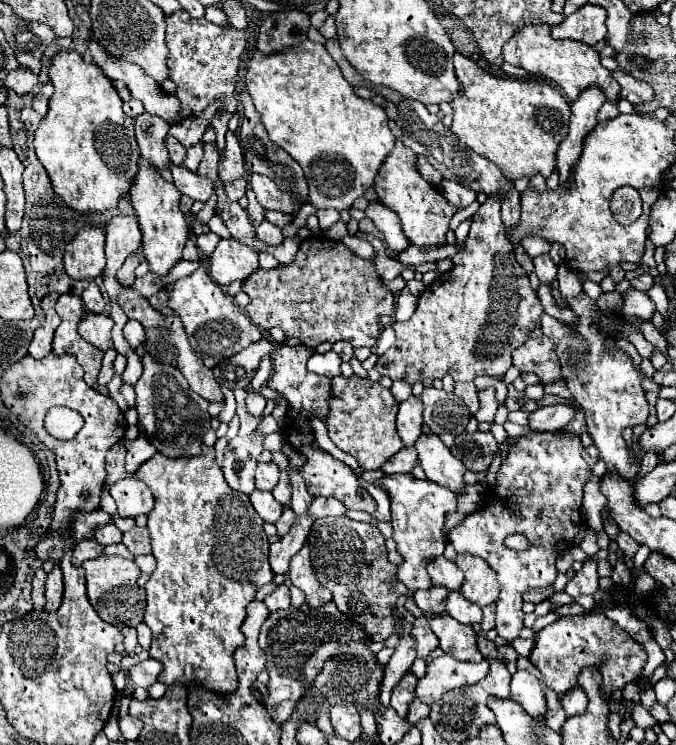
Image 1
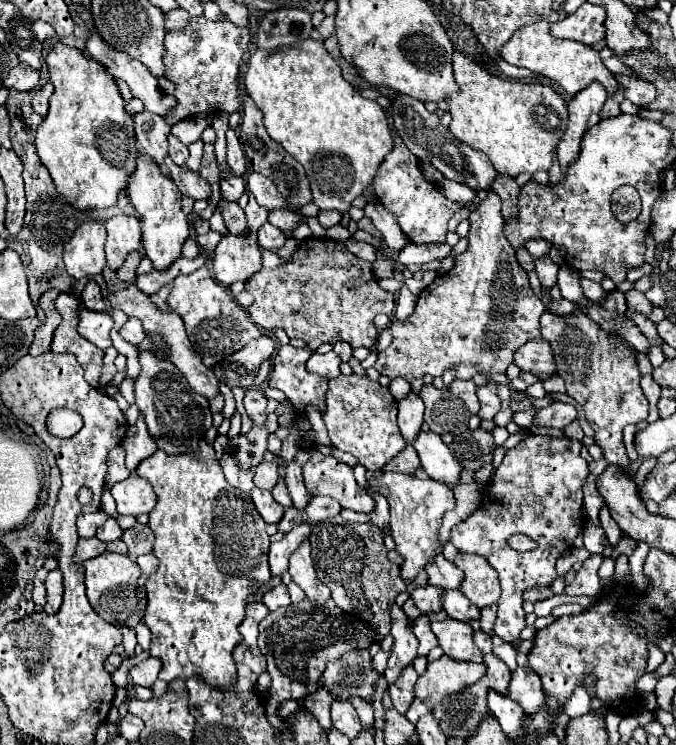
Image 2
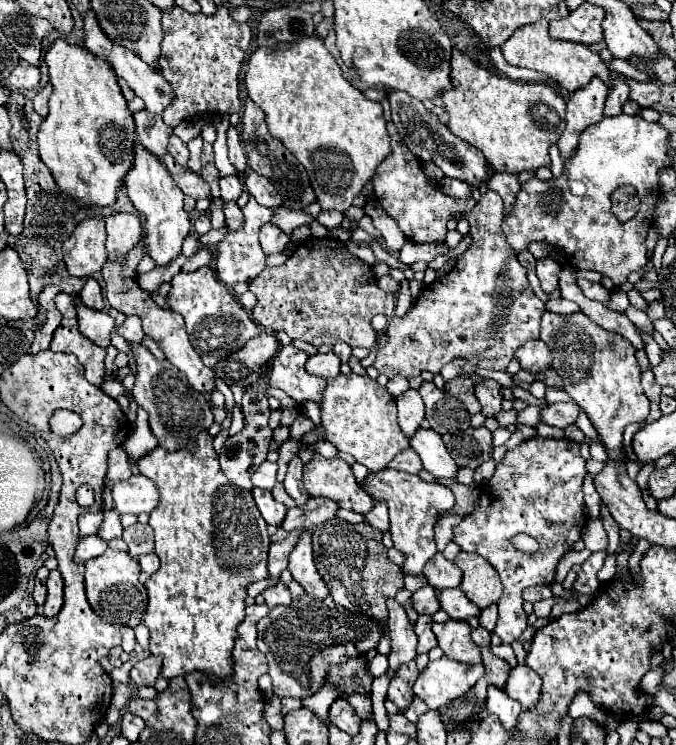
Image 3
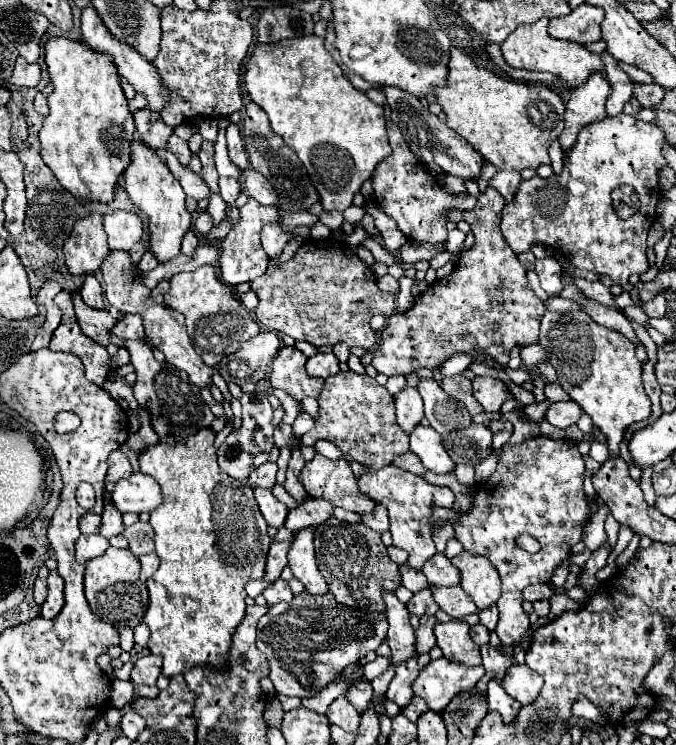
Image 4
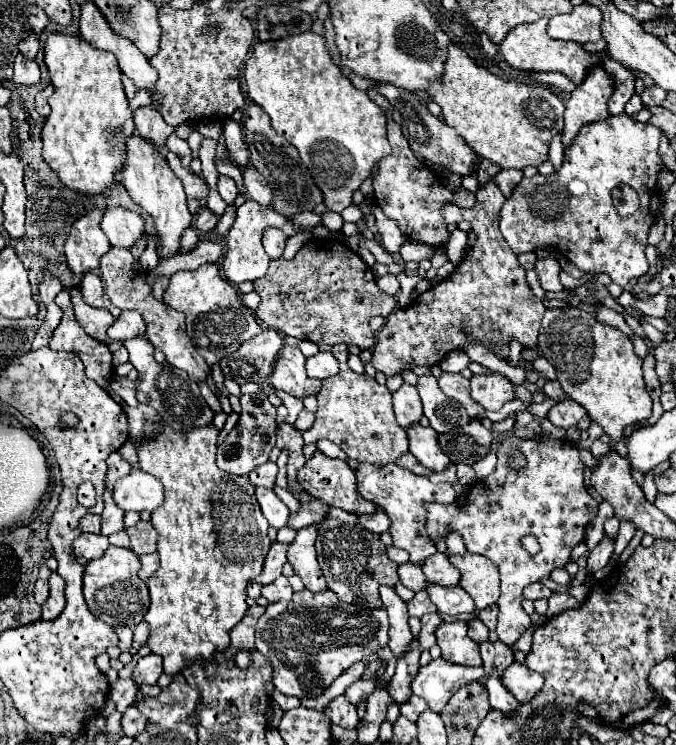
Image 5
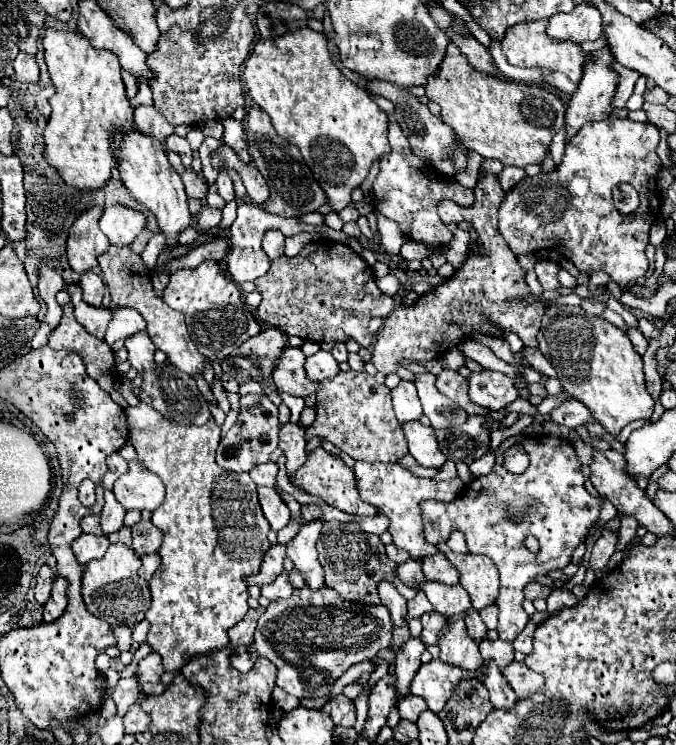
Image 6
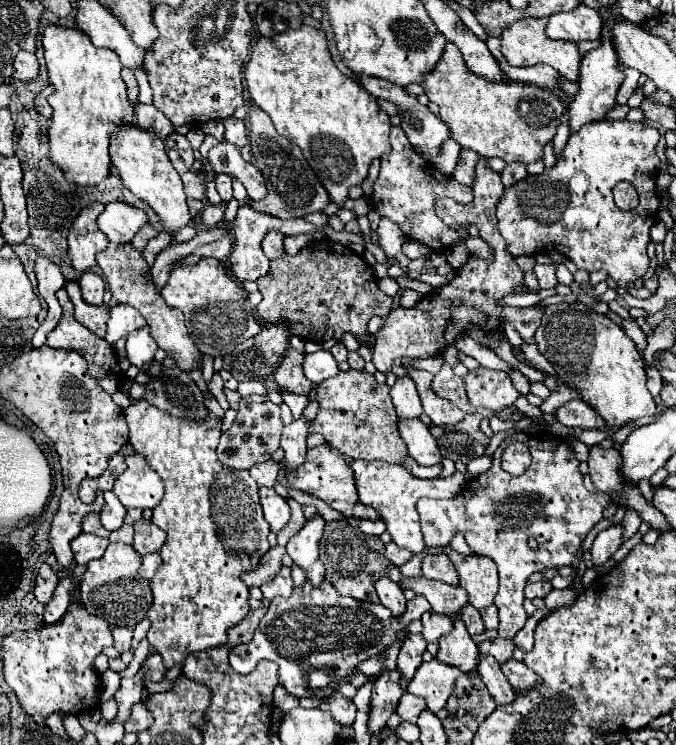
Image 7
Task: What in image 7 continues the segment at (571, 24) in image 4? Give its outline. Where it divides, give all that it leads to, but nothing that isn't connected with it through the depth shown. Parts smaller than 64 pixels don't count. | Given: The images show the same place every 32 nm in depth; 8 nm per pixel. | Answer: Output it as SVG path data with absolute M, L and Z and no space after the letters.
M580 4L572 12L558 12L548 18L546 36L552 40L598 40L602 30L602 18L594 8Z

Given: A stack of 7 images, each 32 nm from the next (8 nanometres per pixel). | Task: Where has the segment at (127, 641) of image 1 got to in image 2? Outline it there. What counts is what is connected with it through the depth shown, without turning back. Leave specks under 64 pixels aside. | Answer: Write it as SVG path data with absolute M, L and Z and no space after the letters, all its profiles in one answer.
M122 628L122 634L124 634L124 640L122 640L122 646L124 646L124 650L126 650L126 654L128 656L132 656L134 654L134 648L136 648L136 634L134 634L134 630L132 628Z

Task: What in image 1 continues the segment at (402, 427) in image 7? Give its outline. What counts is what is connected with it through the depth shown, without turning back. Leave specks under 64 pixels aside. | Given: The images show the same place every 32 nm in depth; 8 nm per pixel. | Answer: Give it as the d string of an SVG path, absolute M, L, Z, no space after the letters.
M422 434L414 446L418 450L418 460L428 480L438 482L450 488L452 492L464 486L462 478L462 474L466 472L464 464L458 458L454 458L454 454L436 434Z

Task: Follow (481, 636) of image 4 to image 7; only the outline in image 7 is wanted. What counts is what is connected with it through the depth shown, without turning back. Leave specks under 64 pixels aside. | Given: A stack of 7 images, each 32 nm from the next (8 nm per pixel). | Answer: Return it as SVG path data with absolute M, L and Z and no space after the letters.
M468 604L468 608L464 608L464 612L460 612L458 616L460 616L460 620L464 620L464 624L466 624L466 628L468 628L470 634L478 634L478 632L484 630L480 612L472 604Z

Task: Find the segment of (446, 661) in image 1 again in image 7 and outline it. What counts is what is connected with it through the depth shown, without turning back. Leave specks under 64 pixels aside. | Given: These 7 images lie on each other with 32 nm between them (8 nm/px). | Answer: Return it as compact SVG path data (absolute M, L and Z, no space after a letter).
M436 658L430 662L422 662L408 684L408 692L424 698L428 710L438 712L444 708L448 696L452 694L454 682L460 674L462 672L458 668L442 664Z

